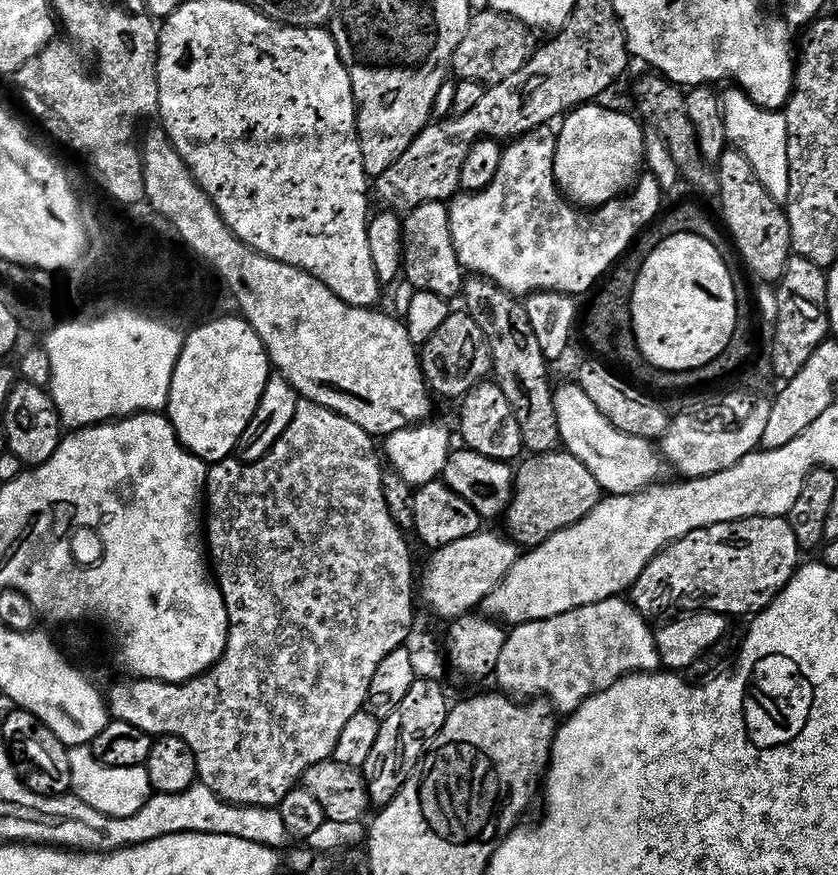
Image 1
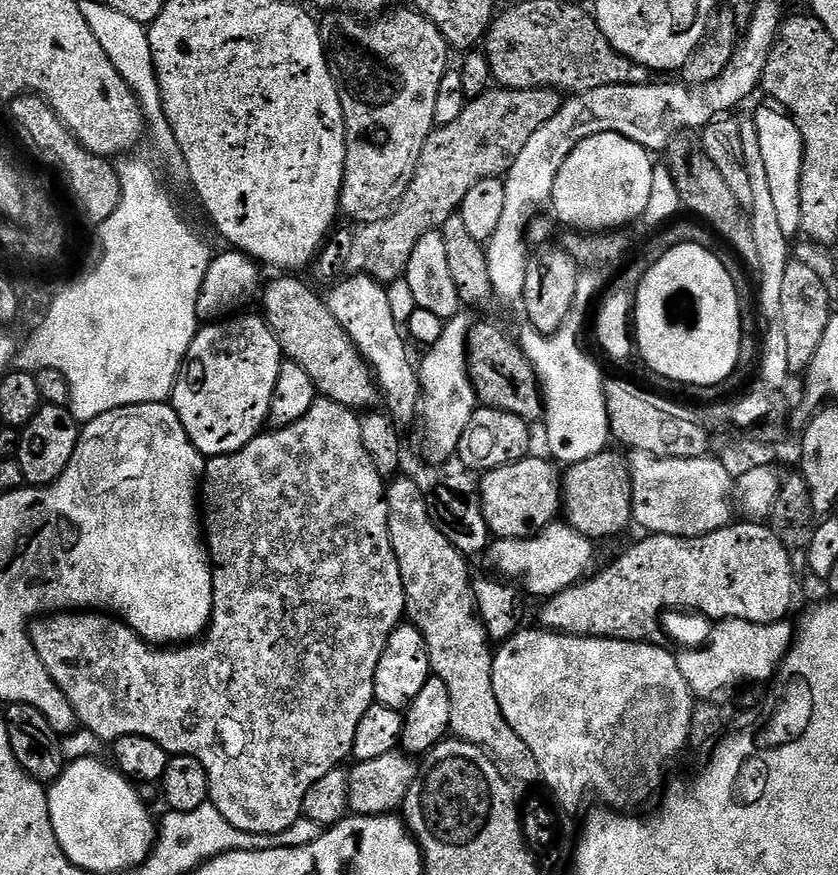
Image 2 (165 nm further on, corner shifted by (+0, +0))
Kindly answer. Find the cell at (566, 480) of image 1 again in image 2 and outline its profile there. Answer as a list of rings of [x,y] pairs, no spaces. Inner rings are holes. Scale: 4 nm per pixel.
[[[605,450],[586,462],[571,465],[562,476],[562,516],[588,540],[601,542],[616,536],[632,519],[632,479],[627,459]]]

